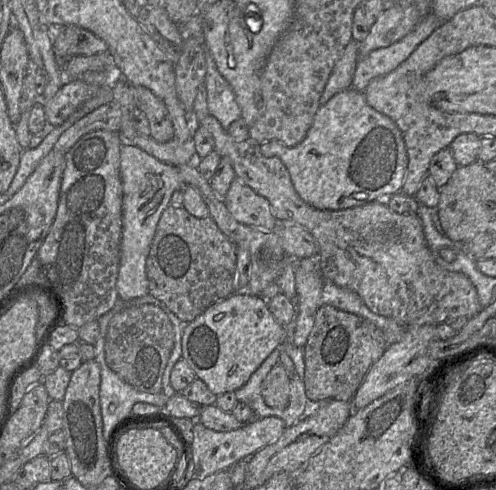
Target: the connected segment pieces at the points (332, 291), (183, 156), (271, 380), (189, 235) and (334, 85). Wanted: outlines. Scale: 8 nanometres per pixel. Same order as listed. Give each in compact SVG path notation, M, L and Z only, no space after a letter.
M325 281L319 307L322 305L334 306L342 311L353 313L370 321L382 332L394 321L391 318L379 315L371 311L362 298L355 292L342 288L331 281Z
M132 117L131 119L125 120L119 134L126 139L130 139L133 145L165 163L179 166L192 164L194 160L197 160L192 138L184 142L173 138L168 142L159 143L150 136L138 134L134 128L134 120Z
M277 363L271 368L261 384L261 395L272 408L285 408L289 403L290 376L284 367Z
M168 207L162 212L146 260L148 294L165 304L183 323L189 323L211 305L234 293L237 245L210 217L197 218L184 207Z
M350 40L343 55L336 63L325 89L320 98L320 104L324 105L337 93L350 88L359 59L359 45L361 42Z

